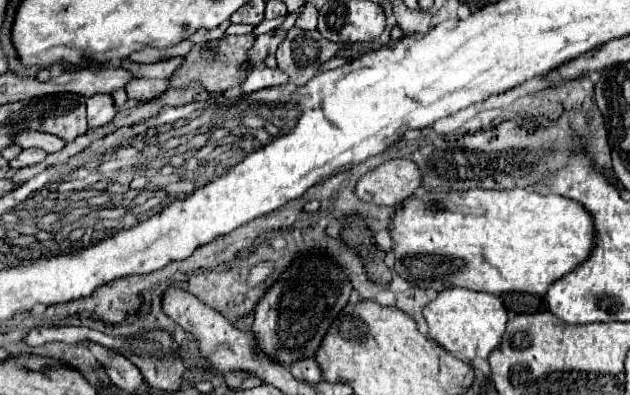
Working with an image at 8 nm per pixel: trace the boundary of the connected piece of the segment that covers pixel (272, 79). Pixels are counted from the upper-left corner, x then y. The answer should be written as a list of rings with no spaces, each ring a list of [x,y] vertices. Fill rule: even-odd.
[[[266,65],[262,67],[254,67],[244,85],[242,85],[242,93],[252,93],[252,91],[258,91],[258,89],[264,89],[264,87],[274,87],[274,85],[282,85],[282,83],[288,83],[288,75],[284,71],[280,71],[278,67],[276,69],[270,69]]]

